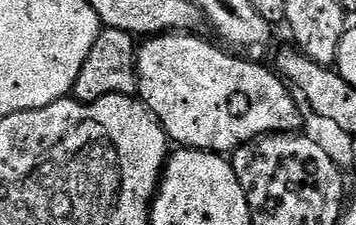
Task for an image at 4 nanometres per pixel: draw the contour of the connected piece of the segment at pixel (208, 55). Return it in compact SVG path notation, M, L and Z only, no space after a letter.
M197 33L155 35L146 38L137 52L137 95L153 110L174 144L194 151L232 153L261 135L293 133L300 128L302 108L276 70L236 59L201 38L205 37Z

